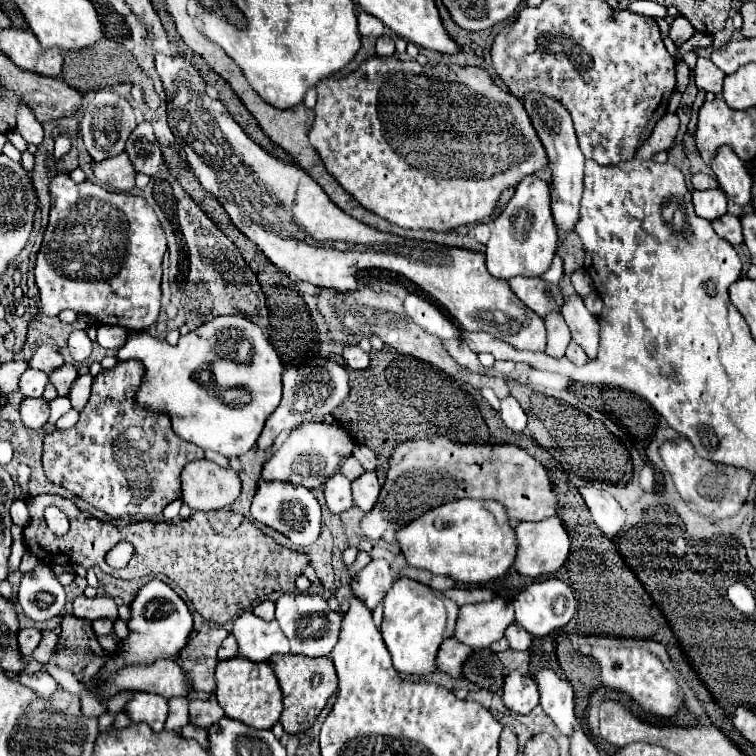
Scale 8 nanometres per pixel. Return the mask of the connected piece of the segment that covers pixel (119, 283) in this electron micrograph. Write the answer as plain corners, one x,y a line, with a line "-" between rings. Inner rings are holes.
66,172
50,180
50,220
36,254
36,284
46,316
70,308
132,332
146,330
160,314
166,236
140,196
108,192
88,180
76,184

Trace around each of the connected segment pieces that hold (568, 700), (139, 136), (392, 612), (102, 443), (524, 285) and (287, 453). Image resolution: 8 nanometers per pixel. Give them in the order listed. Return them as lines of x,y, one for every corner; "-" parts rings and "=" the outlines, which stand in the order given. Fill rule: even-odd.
538,670
532,674
532,680
538,684
540,706
554,720
558,730
564,736
572,736
576,726
574,716
574,692
570,682
560,680
552,670
=
142,122
134,128
132,136
126,142
126,154
130,156
136,172
142,172
146,176
158,174
164,160
152,124
=
398,578
384,598
384,620
380,626
394,668
400,674
432,674
438,670
436,654
440,644
454,634
460,607
432,588
410,578
=
126,360
118,362
110,370
102,370
92,384
92,396
84,410
80,412
80,420
68,430
52,430
44,438
44,454
42,466
46,478
52,484
62,486
76,494
78,498
86,500
90,506
102,510
108,516
124,516
124,514
142,514
142,516
156,516
160,514
166,504
180,498
180,472
190,460
204,458
204,450
182,440
170,428
170,420
166,414
146,412
136,402
136,392
142,384
144,376
142,362
=
516,276
514,280
510,280
510,288
540,318
544,318
550,312
560,312
564,304
562,288
544,282
542,278
=
308,422
294,430
292,436
278,448
278,452
264,464
264,480
282,480
292,484
302,484
306,478
330,478
338,472
340,462
352,454
354,442
342,426
326,426
322,422

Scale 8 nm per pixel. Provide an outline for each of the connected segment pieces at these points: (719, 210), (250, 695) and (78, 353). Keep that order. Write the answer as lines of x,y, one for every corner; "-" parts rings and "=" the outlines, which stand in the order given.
716,188
716,190
704,190
704,192
694,192
692,194
692,202
694,202
694,208
696,208
696,214
706,218
706,220
716,220
718,216
726,214
726,194
=
242,656
224,660
216,666
216,692
220,708
226,716
242,720
252,728
272,728
282,714
282,692
272,668
266,662
250,662
=
74,330
68,338
68,350
72,354
72,358
76,360
76,364
84,364
90,356
90,338
86,334
86,330

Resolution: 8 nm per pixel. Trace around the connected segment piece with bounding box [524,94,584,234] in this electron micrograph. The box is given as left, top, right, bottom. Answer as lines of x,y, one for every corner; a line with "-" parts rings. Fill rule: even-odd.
528,94
524,98
524,108
526,108
526,112
528,112
528,116
538,132
538,138
548,154
548,168
552,172
550,196
552,196
554,224
556,224
560,234
568,234
576,228
576,224
580,220
580,198
584,192
584,156
582,156
582,150
580,150
578,140
576,140
572,116
556,100
546,98
546,96
538,96
538,94
-
542,106
546,106
546,110
548,110
548,116
544,116
544,118
538,112

